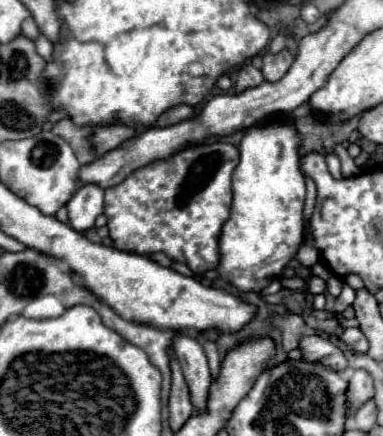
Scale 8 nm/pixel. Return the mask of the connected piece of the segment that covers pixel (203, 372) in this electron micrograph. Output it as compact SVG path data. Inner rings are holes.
M184 332L176 334L176 338L172 340L172 348L178 362L182 364L184 378L190 386L194 410L202 410L206 406L206 398L210 390L210 370L204 348L194 336Z

